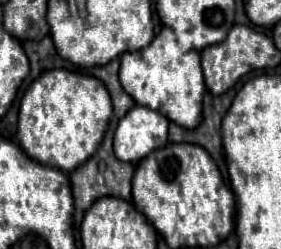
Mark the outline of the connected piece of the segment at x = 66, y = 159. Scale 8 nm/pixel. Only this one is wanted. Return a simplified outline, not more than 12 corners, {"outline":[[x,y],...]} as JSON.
{"outline":[[51,69],[21,99],[17,141],[73,171],[97,151],[111,97]]}

